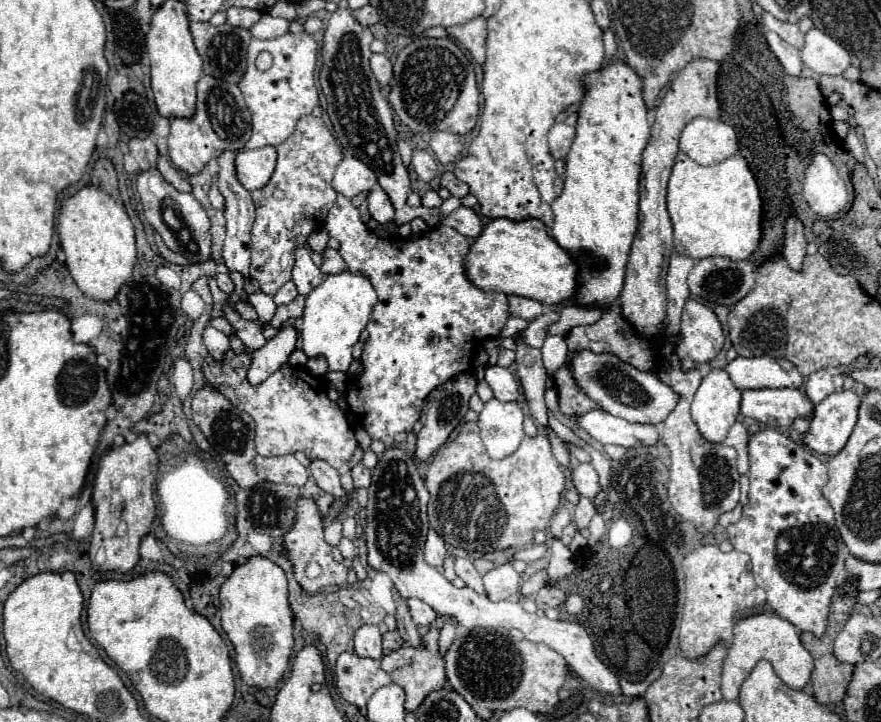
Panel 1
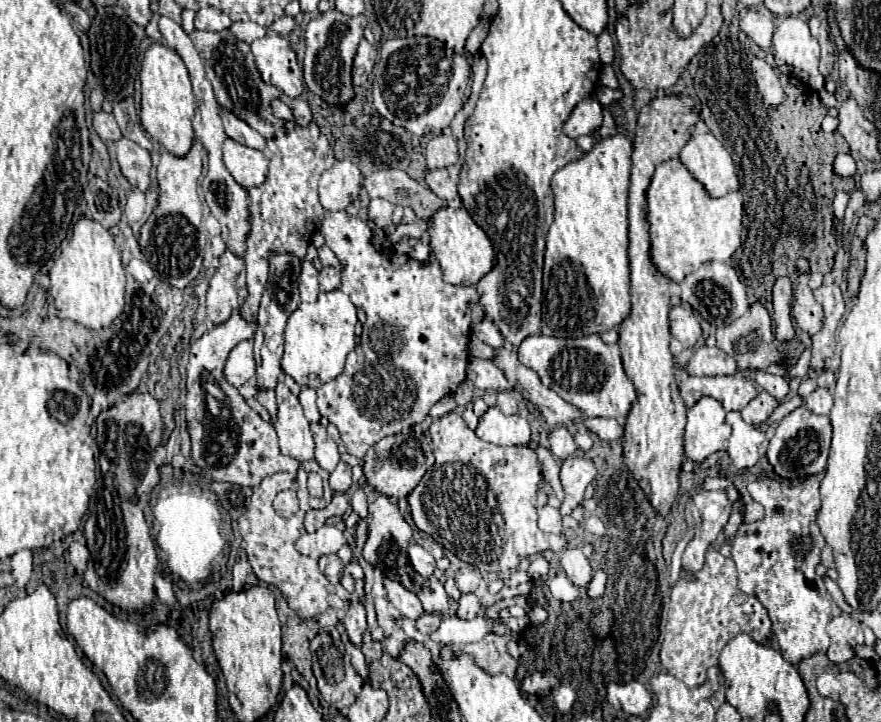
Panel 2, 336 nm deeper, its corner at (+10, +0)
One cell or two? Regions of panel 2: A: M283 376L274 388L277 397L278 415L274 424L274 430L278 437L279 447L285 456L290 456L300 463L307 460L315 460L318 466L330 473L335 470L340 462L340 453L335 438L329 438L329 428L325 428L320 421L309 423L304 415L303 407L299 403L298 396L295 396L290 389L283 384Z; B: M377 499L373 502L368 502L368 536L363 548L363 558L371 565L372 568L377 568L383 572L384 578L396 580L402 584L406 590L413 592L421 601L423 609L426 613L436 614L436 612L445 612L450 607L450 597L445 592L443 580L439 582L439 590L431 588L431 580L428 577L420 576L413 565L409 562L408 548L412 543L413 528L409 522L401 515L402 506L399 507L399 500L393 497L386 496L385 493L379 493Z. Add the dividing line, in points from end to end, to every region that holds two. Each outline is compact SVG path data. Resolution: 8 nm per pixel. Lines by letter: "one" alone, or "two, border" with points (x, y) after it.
A: two, border (310, 423), (309, 429), (314, 442), (315, 459)
B: one

